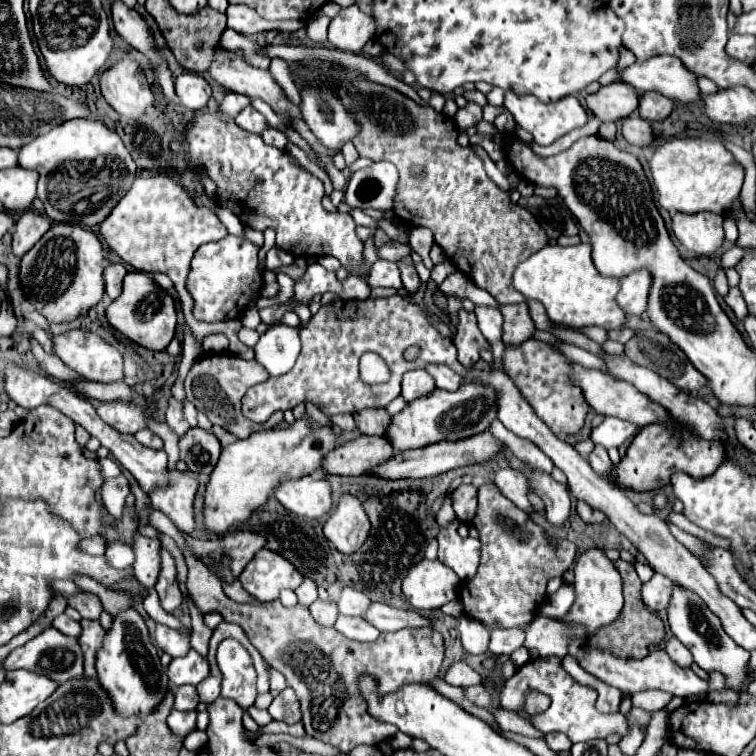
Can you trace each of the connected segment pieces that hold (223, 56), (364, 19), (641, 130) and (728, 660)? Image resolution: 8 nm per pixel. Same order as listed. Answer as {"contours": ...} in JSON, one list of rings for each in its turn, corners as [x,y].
{"contours":[[[[217,48],[213,52],[213,58],[211,58],[211,64],[209,64],[209,76],[223,88],[231,90],[231,92],[239,92],[239,94],[247,94],[247,96],[257,96],[261,100],[265,100],[277,114],[281,114],[285,120],[289,120],[291,116],[295,118],[301,118],[301,112],[295,104],[291,104],[287,100],[287,96],[283,94],[281,86],[273,80],[271,72],[269,70],[259,70],[255,66],[251,66],[243,56],[235,56],[235,54],[227,54],[225,50]]],[[[355,4],[343,8],[329,24],[329,44],[337,50],[359,54],[375,34],[373,18],[363,14]]],[[[629,116],[629,118],[625,118],[623,126],[621,126],[621,132],[629,140],[629,144],[633,144],[633,146],[647,148],[653,142],[651,126],[641,116]]],[[[673,586],[673,600],[667,608],[669,612],[669,628],[675,634],[675,638],[689,648],[693,654],[693,660],[699,668],[705,672],[721,672],[725,676],[725,688],[731,688],[735,692],[743,692],[749,684],[749,652],[739,648],[721,628],[717,616],[709,612],[709,608],[701,602],[701,598],[689,590],[683,590],[679,586]]]]}

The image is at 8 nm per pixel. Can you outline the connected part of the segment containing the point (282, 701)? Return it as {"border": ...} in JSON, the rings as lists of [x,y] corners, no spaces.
{"border":[[[285,688],[281,694],[277,694],[267,708],[273,720],[281,720],[285,724],[297,724],[301,722],[301,710],[299,710],[299,698],[291,688]]]}

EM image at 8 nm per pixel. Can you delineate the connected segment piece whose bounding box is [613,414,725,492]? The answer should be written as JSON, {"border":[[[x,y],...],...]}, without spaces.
{"border":[[[669,414],[665,422],[647,424],[639,430],[625,458],[613,468],[613,474],[617,474],[617,482],[621,486],[643,492],[669,484],[673,472],[685,472],[693,478],[705,478],[707,474],[715,472],[715,468],[723,462],[723,458],[725,458],[725,444],[721,440],[705,440],[699,434],[695,434],[689,426],[683,426],[683,422],[675,420]]]}

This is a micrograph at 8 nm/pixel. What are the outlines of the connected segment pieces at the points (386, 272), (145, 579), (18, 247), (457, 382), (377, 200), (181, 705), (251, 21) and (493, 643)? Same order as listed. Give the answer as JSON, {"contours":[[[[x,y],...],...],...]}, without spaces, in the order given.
{"contours":[[[[377,260],[371,268],[369,288],[401,288],[401,274],[397,262],[387,262],[387,260]]],[[[135,532],[131,548],[135,554],[133,574],[145,588],[151,588],[157,582],[157,574],[161,570],[161,562],[159,562],[161,542],[157,538],[147,538]]],[[[25,210],[15,224],[13,232],[13,254],[21,258],[47,230],[51,228],[51,220],[47,214],[35,212],[35,210]]],[[[427,364],[425,372],[431,374],[437,388],[441,388],[441,390],[451,390],[453,392],[461,386],[461,380],[463,380],[457,372],[451,372],[451,368],[447,368],[443,364]]],[[[373,162],[351,176],[345,190],[345,202],[357,208],[389,210],[393,206],[397,180],[397,168],[391,162]]],[[[179,686],[173,692],[173,696],[175,696],[175,704],[173,704],[175,710],[183,712],[187,712],[187,710],[197,710],[199,696],[197,696],[195,686]]],[[[229,4],[225,14],[227,14],[227,26],[239,34],[245,34],[245,36],[269,32],[269,30],[293,32],[293,30],[303,28],[303,22],[269,22],[269,20],[263,20],[253,8],[249,8],[245,4]]],[[[509,628],[509,630],[493,630],[489,638],[489,652],[493,656],[511,656],[521,644],[525,636],[519,628]]]]}

